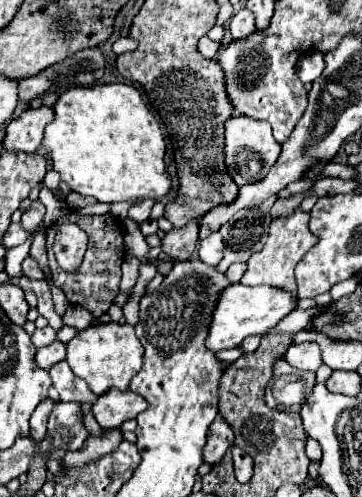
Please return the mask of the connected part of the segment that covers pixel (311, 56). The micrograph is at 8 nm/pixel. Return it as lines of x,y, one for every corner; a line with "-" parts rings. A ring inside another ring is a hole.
307,52
301,56
299,66
297,66
297,74
303,84
309,84
315,78
319,78
321,72
323,72
323,54
321,52

